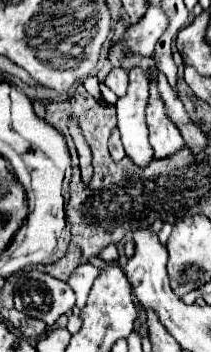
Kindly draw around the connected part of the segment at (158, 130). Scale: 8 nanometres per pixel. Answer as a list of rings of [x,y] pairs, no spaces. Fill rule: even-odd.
[[[150,80],[150,104],[146,108],[146,122],[156,160],[168,158],[184,148],[184,138],[182,134],[178,134],[178,128],[168,120],[154,80]]]

